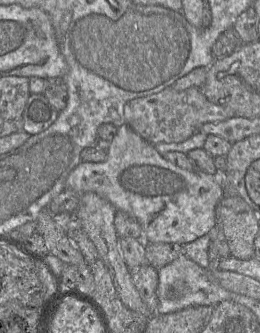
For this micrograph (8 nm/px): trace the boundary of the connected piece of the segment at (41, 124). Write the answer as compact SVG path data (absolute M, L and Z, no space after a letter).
M31 94L23 112L22 131L29 135L41 133L56 121L58 115L43 94Z

